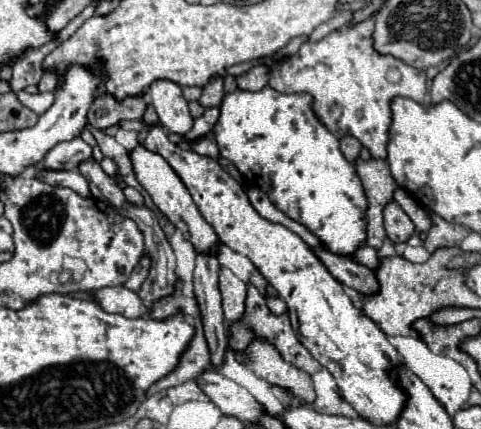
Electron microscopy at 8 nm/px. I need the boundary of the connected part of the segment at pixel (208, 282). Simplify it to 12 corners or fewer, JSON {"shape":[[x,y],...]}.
{"shape":[[196,256],[194,298],[202,314],[210,360],[224,364],[228,348],[220,264]]}

